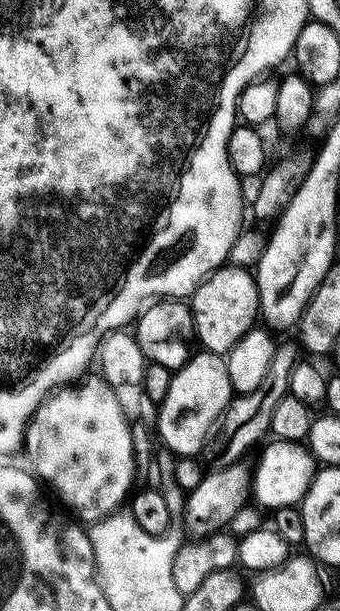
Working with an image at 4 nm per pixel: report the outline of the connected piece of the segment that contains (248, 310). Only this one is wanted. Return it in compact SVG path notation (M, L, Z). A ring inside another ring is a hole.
M216 268L189 297L191 316L195 320L195 334L208 352L226 354L243 335L256 327L260 319L259 291L255 277L243 268Z

